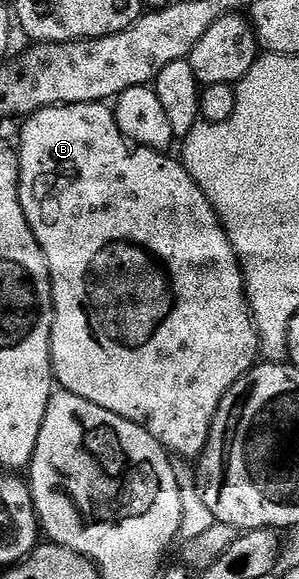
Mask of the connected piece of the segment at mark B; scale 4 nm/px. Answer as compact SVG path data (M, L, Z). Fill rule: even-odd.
M107 104L55 105L54 107L46 107L31 114L21 125L24 126L20 129L20 145L18 144L18 156L20 158L20 202L22 203L22 211L26 215L34 235L46 255L46 263L50 267L50 279L52 280L52 342L50 343L50 351L52 352L52 376L55 384L63 392L73 393L82 399L90 399L90 403L98 403L98 407L102 407L106 411L114 411L114 415L118 415L135 425L140 425L150 435L154 435L154 439L158 439L158 443L164 446L169 454L185 459L199 458L208 442L212 420L218 411L218 403L222 403L226 391L230 391L230 387L234 387L234 383L238 383L238 379L245 377L257 364L258 358L261 356L260 336L256 330L256 320L252 318L252 309L248 306L248 292L244 286L244 273L240 270L240 261L236 258L234 247L230 243L223 225L220 224L220 216L216 213L216 208L212 206L210 199L206 199L202 187L198 187L198 183L194 183L194 179L188 174L184 164L177 160L177 158L175 161L174 158L167 157L169 155L167 152L158 149L145 149L144 146L135 143L130 144L128 138L124 136L124 132L118 127L115 112Z

